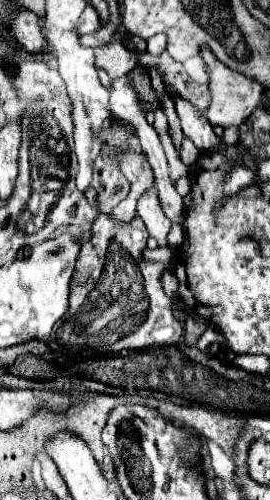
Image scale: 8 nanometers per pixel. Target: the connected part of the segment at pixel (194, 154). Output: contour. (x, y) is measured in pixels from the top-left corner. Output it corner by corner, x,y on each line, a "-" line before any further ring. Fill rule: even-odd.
184,137
181,145
180,156
185,165
193,167
199,160
201,153
194,143
187,137

